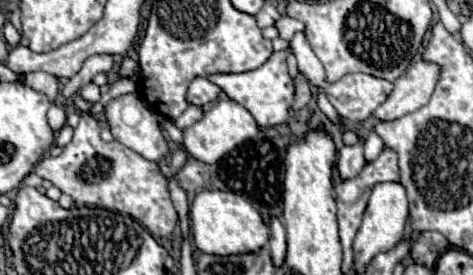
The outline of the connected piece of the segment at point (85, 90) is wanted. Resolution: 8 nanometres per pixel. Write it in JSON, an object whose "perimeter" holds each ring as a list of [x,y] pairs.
{"perimeter":[[[94,83],[82,86],[78,92],[80,92],[80,96],[82,96],[84,100],[88,100],[88,102],[98,102],[98,100],[100,100],[100,88]]]}

